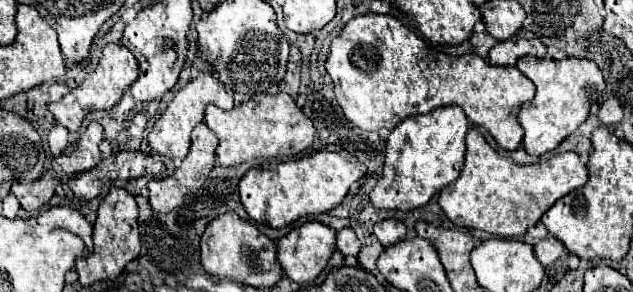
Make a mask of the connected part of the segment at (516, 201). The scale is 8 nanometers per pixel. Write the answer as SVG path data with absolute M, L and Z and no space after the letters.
M472 128L466 134L466 162L452 184L444 186L438 194L438 204L444 214L458 226L484 230L500 238L520 238L530 226L534 226L542 214L554 206L556 200L584 186L588 180L588 168L582 164L576 152L562 152L548 162L516 164L506 156L500 156L482 136Z

